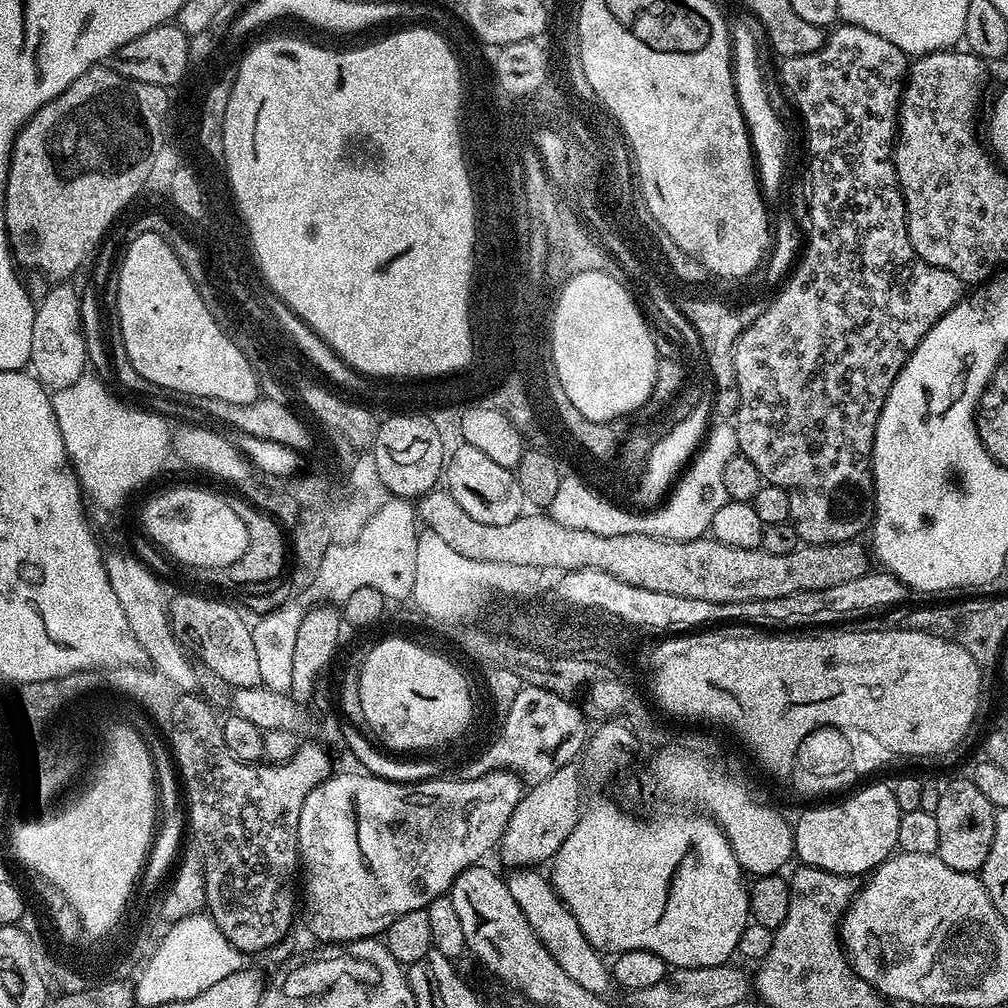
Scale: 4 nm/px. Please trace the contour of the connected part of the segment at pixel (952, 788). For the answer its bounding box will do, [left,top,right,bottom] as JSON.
[936,778,997,873]

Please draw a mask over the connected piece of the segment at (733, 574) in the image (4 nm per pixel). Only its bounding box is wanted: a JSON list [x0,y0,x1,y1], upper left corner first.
[414,490,870,604]

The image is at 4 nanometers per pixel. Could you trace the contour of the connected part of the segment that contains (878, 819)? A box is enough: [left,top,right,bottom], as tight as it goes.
[795,783,900,877]

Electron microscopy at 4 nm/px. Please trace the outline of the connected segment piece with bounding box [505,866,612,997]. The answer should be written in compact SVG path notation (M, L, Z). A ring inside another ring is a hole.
M520 866L511 869L505 875L507 889L522 910L526 920L534 930L547 952L558 962L558 966L565 970L570 978L574 979L583 989L596 996L605 997L610 986L612 987L611 971L607 961L602 960L603 955L582 934L577 920L570 914L568 908L560 900L551 881L539 873L540 870L530 866Z

